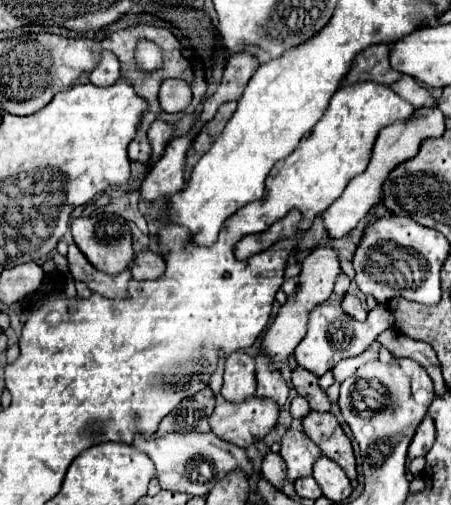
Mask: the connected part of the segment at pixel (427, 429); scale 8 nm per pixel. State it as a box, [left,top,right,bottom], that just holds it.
[409,416,435,458]

